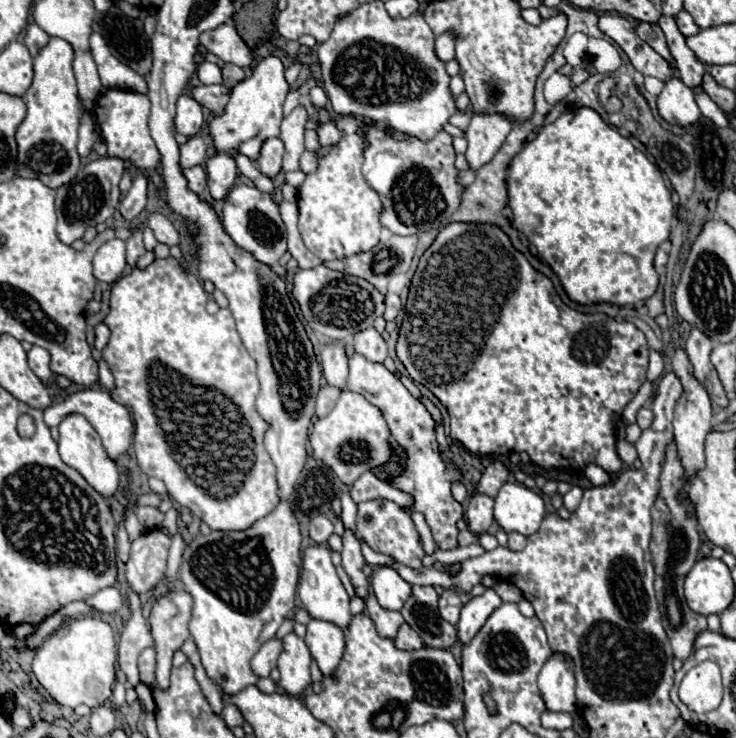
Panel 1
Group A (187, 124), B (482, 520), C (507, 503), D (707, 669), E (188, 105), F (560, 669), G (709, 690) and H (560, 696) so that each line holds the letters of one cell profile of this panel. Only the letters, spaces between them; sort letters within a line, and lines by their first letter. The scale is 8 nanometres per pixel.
A E
B
C
D G
F H

